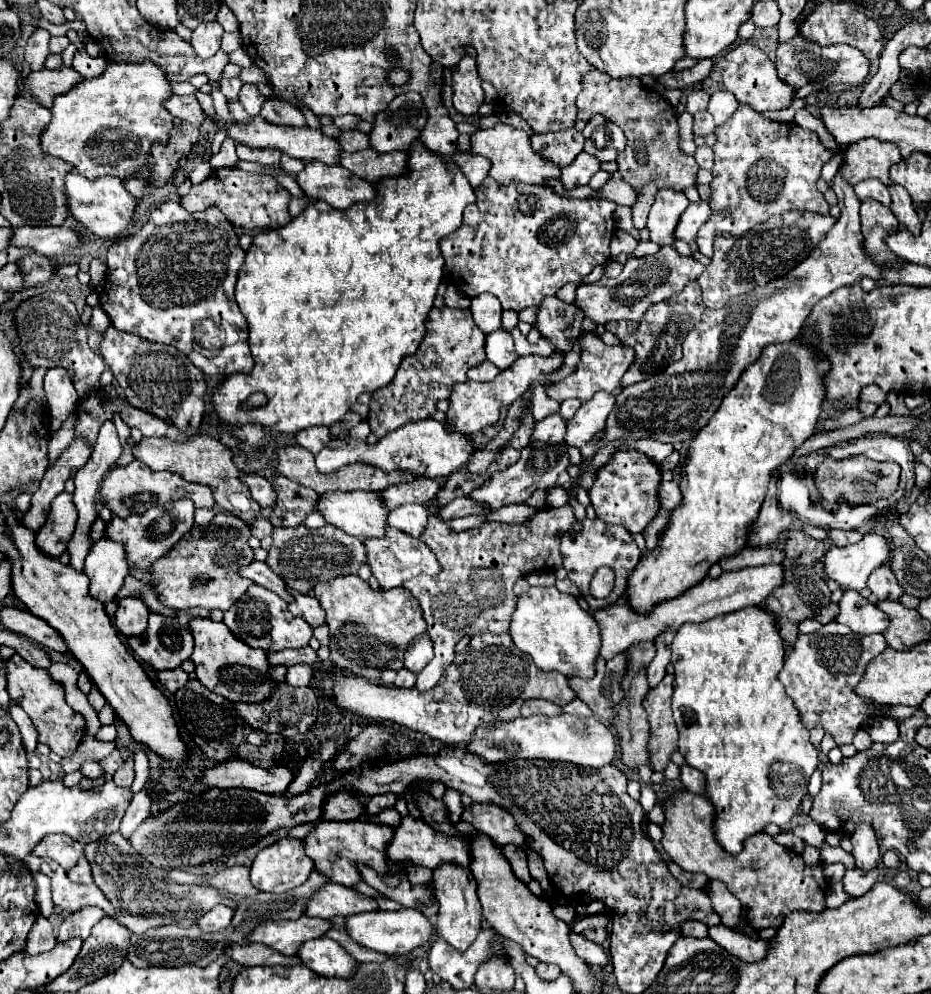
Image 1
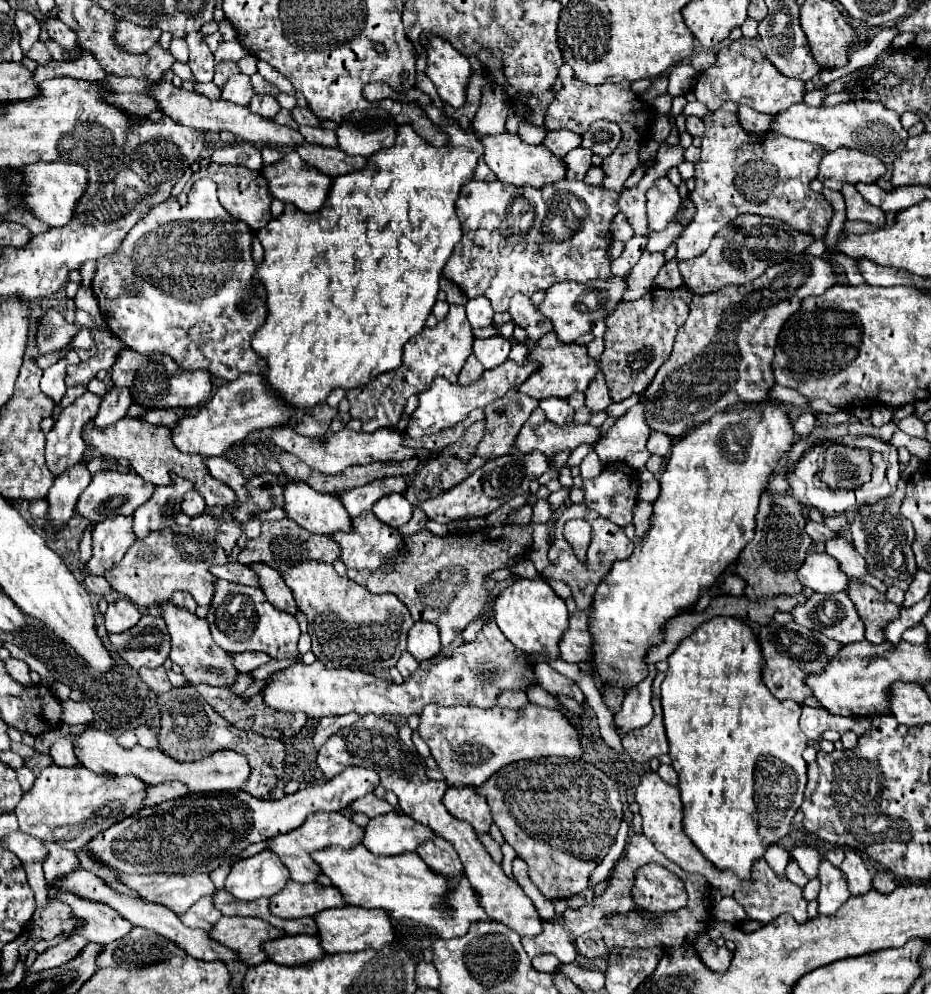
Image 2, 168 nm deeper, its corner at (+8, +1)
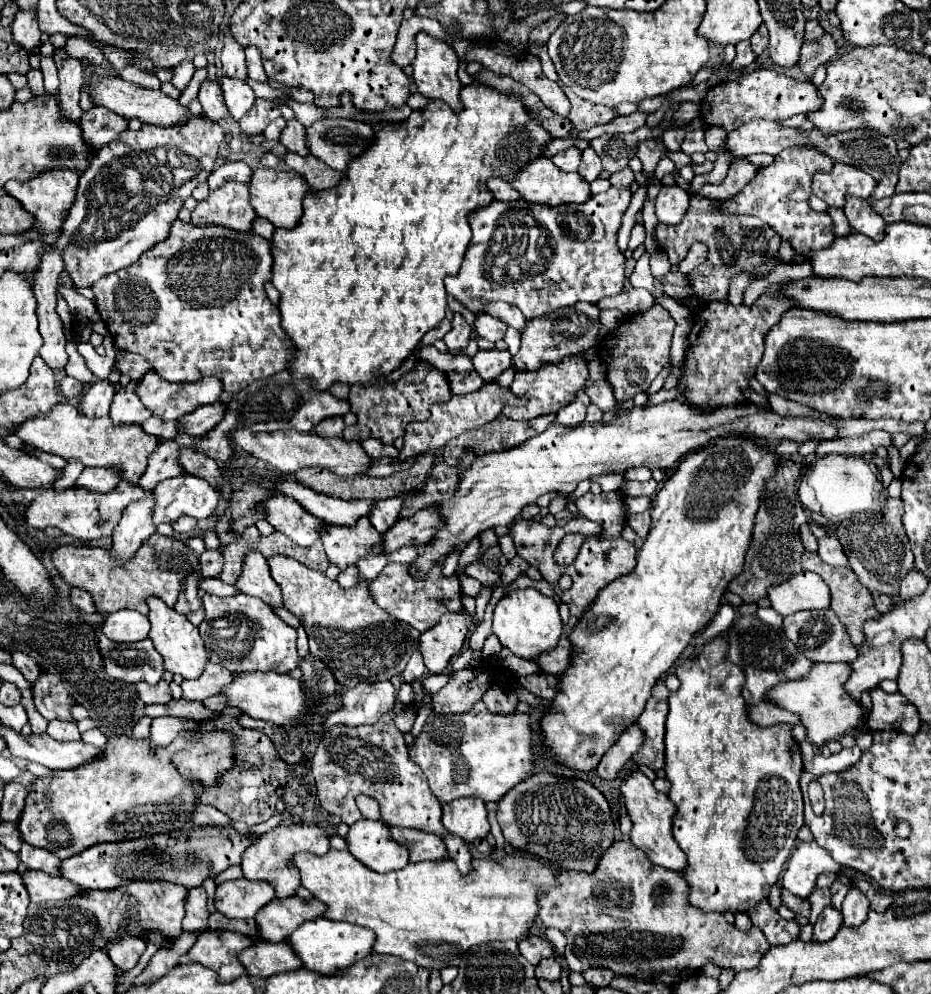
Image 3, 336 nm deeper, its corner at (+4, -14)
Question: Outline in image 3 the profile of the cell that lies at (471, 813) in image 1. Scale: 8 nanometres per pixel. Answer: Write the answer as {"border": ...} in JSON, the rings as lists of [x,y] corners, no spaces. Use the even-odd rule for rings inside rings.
{"border":[[[476,796],[452,800],[450,804],[442,804],[442,824],[450,834],[460,836],[464,842],[474,842],[476,838],[484,838],[490,832],[488,812],[482,800]]]}

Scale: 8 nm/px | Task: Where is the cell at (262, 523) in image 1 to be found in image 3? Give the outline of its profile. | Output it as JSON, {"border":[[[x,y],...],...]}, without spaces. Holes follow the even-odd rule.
{"border":[[[204,550],[200,554],[200,574],[202,578],[216,578],[222,570],[222,552],[220,550]]]}

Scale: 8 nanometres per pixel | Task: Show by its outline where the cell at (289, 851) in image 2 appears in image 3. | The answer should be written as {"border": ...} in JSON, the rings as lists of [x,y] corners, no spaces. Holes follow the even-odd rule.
{"border":[[[290,824],[290,826],[276,826],[274,830],[258,836],[250,848],[246,848],[242,856],[242,872],[248,880],[260,880],[274,886],[276,898],[288,898],[294,896],[294,892],[300,888],[300,874],[296,868],[288,868],[288,860],[302,850],[310,850],[314,854],[326,854],[330,850],[328,836],[322,828],[310,826],[310,824]]]}

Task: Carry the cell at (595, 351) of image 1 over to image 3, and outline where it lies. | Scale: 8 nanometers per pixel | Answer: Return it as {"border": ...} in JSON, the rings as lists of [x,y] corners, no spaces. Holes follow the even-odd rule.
{"border":[[[568,356],[566,360],[558,362],[558,364],[542,364],[538,370],[534,372],[516,372],[510,390],[518,396],[518,398],[526,398],[526,419],[529,421],[541,415],[550,414],[550,412],[558,412],[560,408],[568,406],[574,398],[576,392],[584,388],[584,382],[588,378],[588,368],[586,368],[586,360],[582,356]]]}

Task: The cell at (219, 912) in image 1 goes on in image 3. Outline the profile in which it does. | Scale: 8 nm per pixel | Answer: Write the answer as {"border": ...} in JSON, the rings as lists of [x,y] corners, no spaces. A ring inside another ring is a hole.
{"border":[[[202,886],[188,888],[186,894],[186,916],[184,916],[184,932],[194,932],[194,930],[204,930],[208,924],[208,896]]]}

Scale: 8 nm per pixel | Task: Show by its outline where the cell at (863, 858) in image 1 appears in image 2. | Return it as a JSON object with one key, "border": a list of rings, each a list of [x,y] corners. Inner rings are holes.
{"border":[[[854,849],[846,851],[846,859],[840,865],[840,869],[842,869],[842,873],[848,881],[848,887],[850,887],[852,895],[862,895],[862,893],[872,889],[872,877],[870,877],[862,857]]]}

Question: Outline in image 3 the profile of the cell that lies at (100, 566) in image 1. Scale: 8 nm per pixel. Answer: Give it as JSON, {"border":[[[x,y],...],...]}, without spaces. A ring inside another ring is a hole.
{"border":[[[146,494],[142,500],[132,502],[126,506],[126,512],[122,512],[122,518],[112,534],[112,554],[114,558],[124,564],[134,556],[138,546],[146,538],[150,538],[156,532],[156,526],[152,522],[154,512],[154,496]]]}

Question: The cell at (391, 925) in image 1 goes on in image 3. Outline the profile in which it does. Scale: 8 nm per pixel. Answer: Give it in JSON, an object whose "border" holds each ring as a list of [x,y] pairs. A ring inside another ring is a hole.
{"border":[[[314,918],[314,920],[308,920],[306,924],[300,924],[300,928],[296,928],[292,936],[288,938],[288,944],[290,948],[294,948],[296,956],[300,956],[302,968],[314,970],[318,974],[332,974],[372,954],[374,940],[376,940],[374,932],[362,926],[354,926],[346,922],[332,922],[326,918]]]}

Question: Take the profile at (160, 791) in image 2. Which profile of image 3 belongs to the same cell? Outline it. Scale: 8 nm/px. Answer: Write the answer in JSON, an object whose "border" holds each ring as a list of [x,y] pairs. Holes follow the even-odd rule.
{"border":[[[198,804],[194,810],[194,824],[196,826],[218,826],[218,828],[226,828],[232,824],[230,816],[218,812],[218,808],[208,806],[208,804]]]}

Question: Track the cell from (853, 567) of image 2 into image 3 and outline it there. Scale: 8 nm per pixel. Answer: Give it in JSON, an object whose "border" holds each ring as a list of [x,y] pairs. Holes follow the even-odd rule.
{"border":[[[828,532],[824,538],[818,540],[818,556],[822,560],[826,560],[826,564],[848,566],[846,554],[842,552],[842,544],[838,542],[838,538],[832,532]]]}

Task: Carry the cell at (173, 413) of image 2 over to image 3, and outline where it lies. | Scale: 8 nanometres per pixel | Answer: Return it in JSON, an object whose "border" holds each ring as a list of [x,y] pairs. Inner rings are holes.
{"border":[[[214,402],[214,404],[208,404],[208,406],[196,408],[192,414],[186,414],[178,420],[180,432],[186,432],[194,438],[204,436],[206,432],[210,432],[222,420],[224,414],[226,414],[226,406],[222,402]]]}

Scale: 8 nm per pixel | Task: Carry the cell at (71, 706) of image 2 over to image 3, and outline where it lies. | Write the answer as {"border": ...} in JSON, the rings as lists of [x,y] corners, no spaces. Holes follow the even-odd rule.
{"border":[[[52,720],[48,724],[48,734],[60,742],[70,742],[70,740],[78,740],[80,732],[76,722],[60,722],[60,720]]]}

